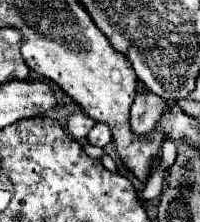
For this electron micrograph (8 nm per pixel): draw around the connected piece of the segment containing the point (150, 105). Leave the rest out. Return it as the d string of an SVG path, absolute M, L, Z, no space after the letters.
M153 92L137 94L131 106L131 118L129 118L131 132L137 136L149 134L155 128L157 120L161 118L163 110L165 110L165 102L159 96L153 96Z

